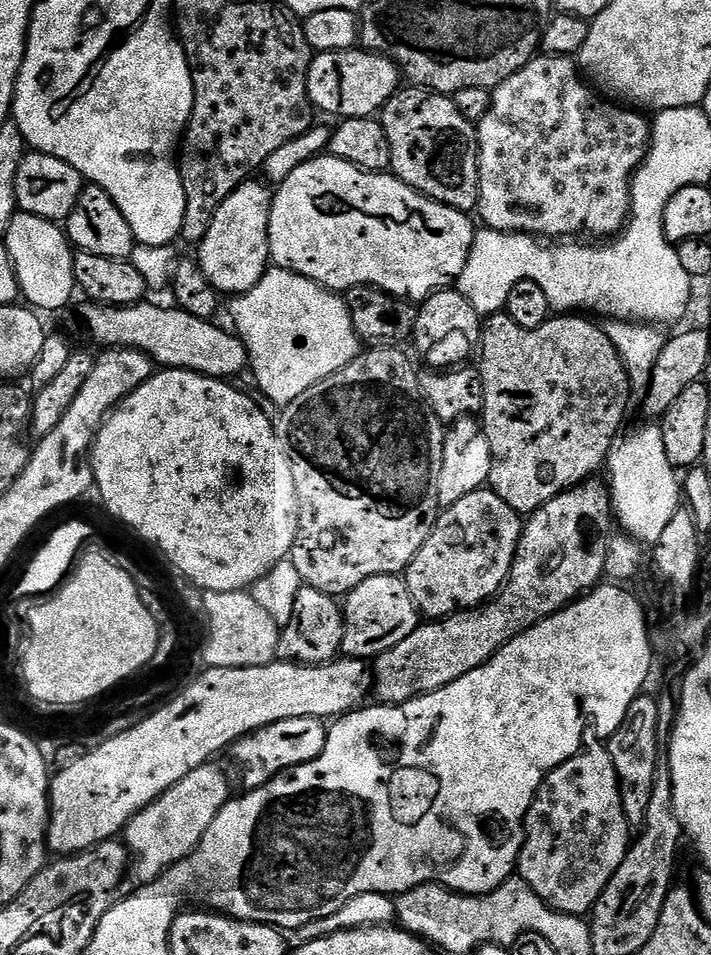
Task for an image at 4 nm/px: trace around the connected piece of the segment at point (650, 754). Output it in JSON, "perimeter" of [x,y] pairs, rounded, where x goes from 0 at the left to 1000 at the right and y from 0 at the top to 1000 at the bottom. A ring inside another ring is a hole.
{"perimeter":[[[902,727],[892,734],[880,748],[878,759],[852,775],[864,806],[872,816],[872,835],[885,861],[900,858],[904,860],[913,853],[911,845],[916,844],[917,832],[923,829],[923,812],[928,808],[928,739],[921,728],[911,728]]]}

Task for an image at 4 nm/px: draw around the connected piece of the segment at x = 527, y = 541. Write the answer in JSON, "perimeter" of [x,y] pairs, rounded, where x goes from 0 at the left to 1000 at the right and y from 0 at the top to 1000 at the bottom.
{"perimeter":[[[834,501],[810,508],[802,514],[781,519],[774,526],[768,526],[768,530],[762,530],[741,541],[737,557],[731,561],[731,575],[726,578],[726,591],[702,624],[672,637],[641,641],[624,649],[592,651],[582,660],[582,664],[577,664],[577,668],[568,668],[565,672],[560,672],[560,676],[527,688],[526,729],[527,725],[530,729],[527,732],[537,737],[570,737],[582,731],[633,718],[633,714],[686,694],[723,668],[729,668],[740,660],[745,660],[752,653],[774,647],[782,641],[789,641],[800,632],[806,632],[819,624],[826,624],[840,615],[851,606],[850,599],[852,600],[855,595],[858,581],[855,560],[861,557],[861,549],[864,553],[864,533],[857,508],[842,507],[841,504],[842,502]]]}

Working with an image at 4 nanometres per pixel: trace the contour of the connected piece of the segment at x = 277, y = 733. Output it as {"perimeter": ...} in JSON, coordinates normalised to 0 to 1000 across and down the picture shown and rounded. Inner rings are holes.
{"perimeter":[[[437,750],[377,758],[366,765],[332,776],[329,780],[332,800],[338,803],[338,817],[345,821],[342,824],[349,827],[370,825],[394,809],[418,804],[421,800],[444,796],[454,790],[460,780],[461,762],[457,755],[442,754]]]}

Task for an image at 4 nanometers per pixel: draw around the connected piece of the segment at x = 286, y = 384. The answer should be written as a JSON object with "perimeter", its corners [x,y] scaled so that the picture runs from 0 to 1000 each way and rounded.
{"perimeter":[[[378,280],[363,299],[322,314],[326,315],[321,318],[321,327],[332,338],[331,351],[336,352],[349,369],[352,390],[360,393],[360,402],[371,409],[373,417],[388,423],[415,424],[456,398],[482,390],[487,382],[508,368],[509,357],[495,345],[485,311],[454,302],[451,297],[443,297],[436,291],[421,289],[418,285]]]}

